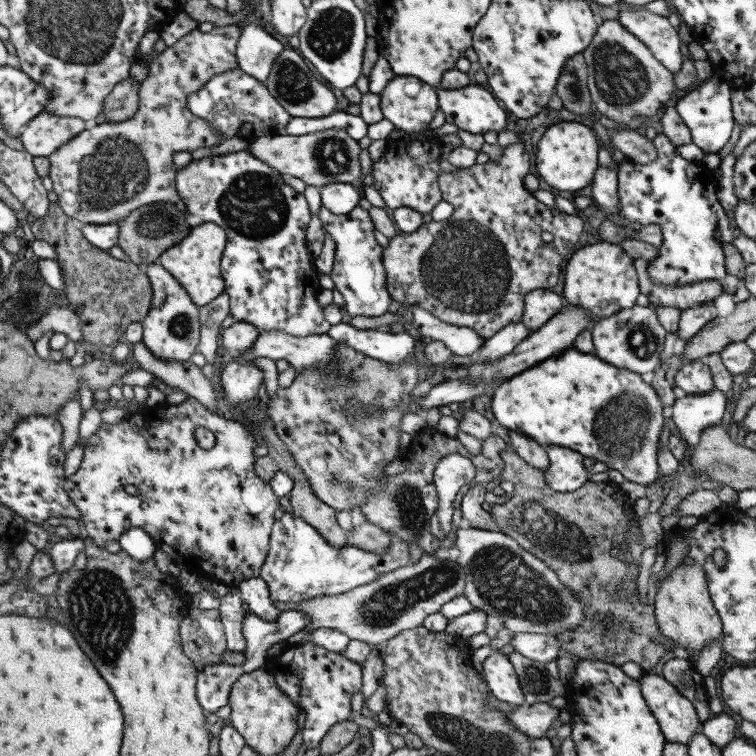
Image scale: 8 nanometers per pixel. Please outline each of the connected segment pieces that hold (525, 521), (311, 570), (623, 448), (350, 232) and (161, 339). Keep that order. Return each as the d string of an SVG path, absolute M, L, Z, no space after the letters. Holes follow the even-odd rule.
M510 448L506 450L501 450L500 452L501 459L503 459L503 470L501 470L500 477L502 480L506 480L513 485L513 496L509 499L506 499L502 504L495 504L489 507L486 507L489 510L489 516L491 516L491 526L493 530L497 530L509 537L511 537L520 547L523 547L523 550L529 552L529 554L533 554L533 556L537 556L541 562L545 563L547 568L550 568L551 571L555 574L555 577L558 578L558 582L566 587L570 592L570 594L577 600L580 601L582 606L582 620L577 627L573 627L573 629L569 629L568 632L562 632L562 634L555 635L555 641L557 642L557 647L560 647L565 652L575 655L576 657L587 659L587 660L601 660L606 663L611 663L617 665L618 667L623 664L635 664L640 666L643 672L646 672L652 666L657 664L657 661L670 649L667 649L663 646L658 645L656 642L656 638L659 635L658 626L656 625L654 612L652 606L642 605L640 602L638 604L637 593L635 590L635 582L633 579L636 579L639 567L637 567L634 562L625 563L619 558L611 544L613 544L613 536L619 536L619 534L625 534L628 532L631 519L631 514L625 510L625 502L627 502L627 496L622 492L618 491L618 487L609 484L607 481L601 482L591 482L589 480L585 481L579 488L573 490L573 492L555 492L551 490L547 483L544 481L544 472L541 469L537 469L529 464L527 464L523 459L519 458L519 455ZM621 581L624 581L621 587L621 593L616 600L612 600L610 595L614 592L614 589L618 588L618 585Z
M282 513L271 527L268 552L261 565L259 577L268 587L272 602L299 603L316 598L317 595L341 595L372 582L383 573L411 565L407 546L405 541L394 539L383 554L365 552L349 545L334 548L303 519L291 513Z
M571 348L545 358L500 382L490 396L490 407L499 425L521 433L543 447L555 445L573 449L587 458L604 462L609 469L620 472L624 480L635 484L649 486L658 480L656 453L663 428L663 414L660 412L663 408L655 390L635 372L617 368L594 354Z
M320 205L317 218L334 243L332 268L328 275L343 297L345 315L371 317L385 314L391 298L385 286L387 276L382 264L382 248L374 240L374 227L368 212L357 205L345 214L336 215Z
M147 264L145 272L151 287L151 306L143 317L141 344L159 360L185 362L196 352L199 340L198 307L160 264Z

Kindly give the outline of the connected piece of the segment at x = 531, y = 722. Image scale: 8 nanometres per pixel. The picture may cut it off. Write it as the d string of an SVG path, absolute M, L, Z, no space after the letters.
M547 703L521 704L506 714L512 726L531 738L545 737L546 730L558 718L560 710Z

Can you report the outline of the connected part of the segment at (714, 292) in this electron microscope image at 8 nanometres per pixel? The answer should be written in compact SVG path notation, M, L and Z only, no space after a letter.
M632 259L632 263L638 278L641 294L645 294L648 302L657 307L677 308L680 311L695 307L701 302L712 302L717 296L722 296L721 283L717 279L703 281L689 281L681 286L663 285L649 281L647 275L647 261Z

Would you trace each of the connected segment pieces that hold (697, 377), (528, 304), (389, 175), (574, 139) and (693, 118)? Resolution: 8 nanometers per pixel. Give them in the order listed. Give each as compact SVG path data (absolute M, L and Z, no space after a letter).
M699 359L684 362L675 374L674 386L684 390L687 395L705 394L714 388L707 365Z
M550 289L533 290L524 296L523 312L519 322L532 333L562 307L559 295Z
M423 137L416 140L404 139L391 143L385 148L383 155L372 164L371 185L381 196L386 206L395 208L411 208L421 214L429 212L442 200L437 183L440 174L441 143L437 137Z
M558 122L546 128L537 142L535 170L539 178L557 190L576 193L593 181L600 143L588 123Z
M713 75L686 96L681 97L675 104L674 110L689 130L690 140L697 148L708 154L717 154L729 140L731 130L733 130L734 119L730 106L731 88L727 82Z

